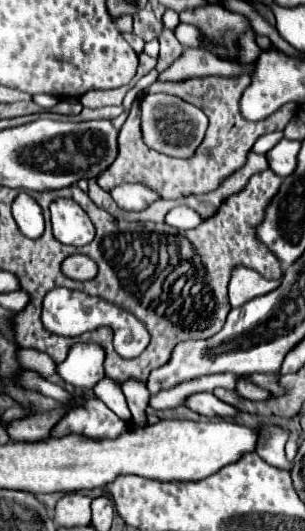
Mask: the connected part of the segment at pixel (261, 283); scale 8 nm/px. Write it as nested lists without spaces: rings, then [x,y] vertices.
[[[236,267],[232,271],[232,279],[230,279],[230,285],[228,285],[230,305],[240,307],[246,301],[250,301],[252,297],[264,295],[270,289],[276,289],[278,285],[280,285],[280,281],[268,281],[248,267]]]

